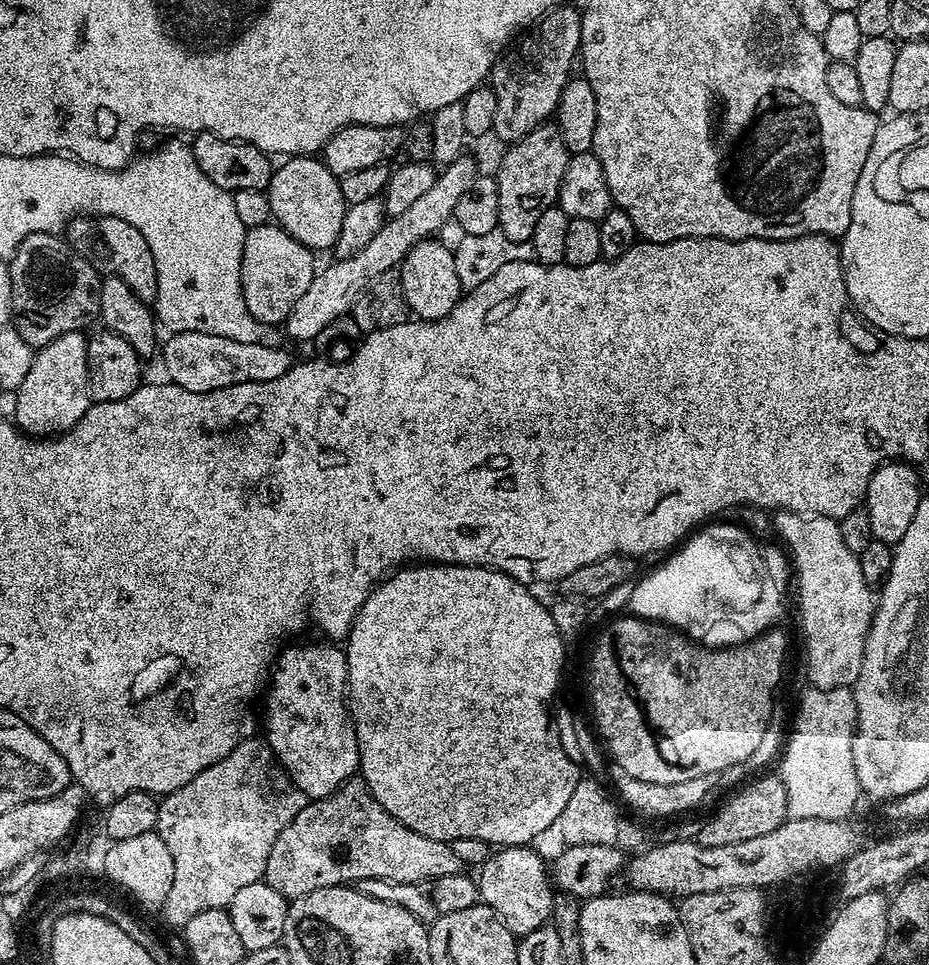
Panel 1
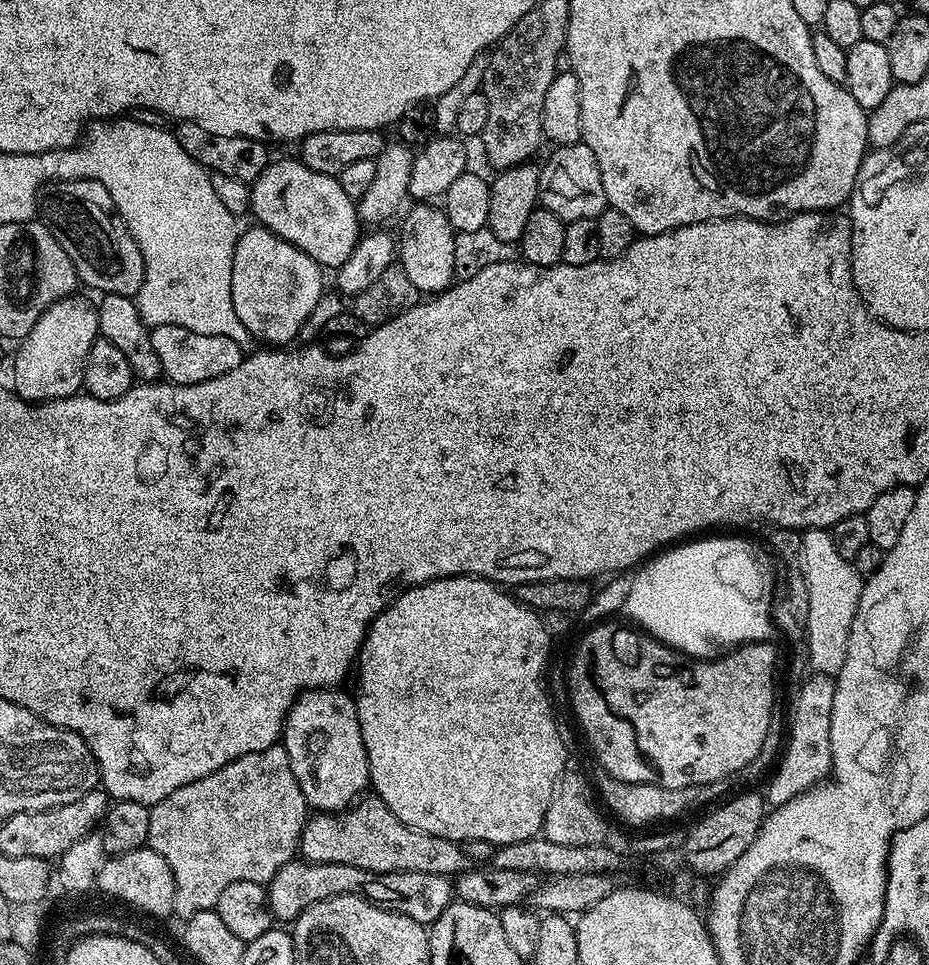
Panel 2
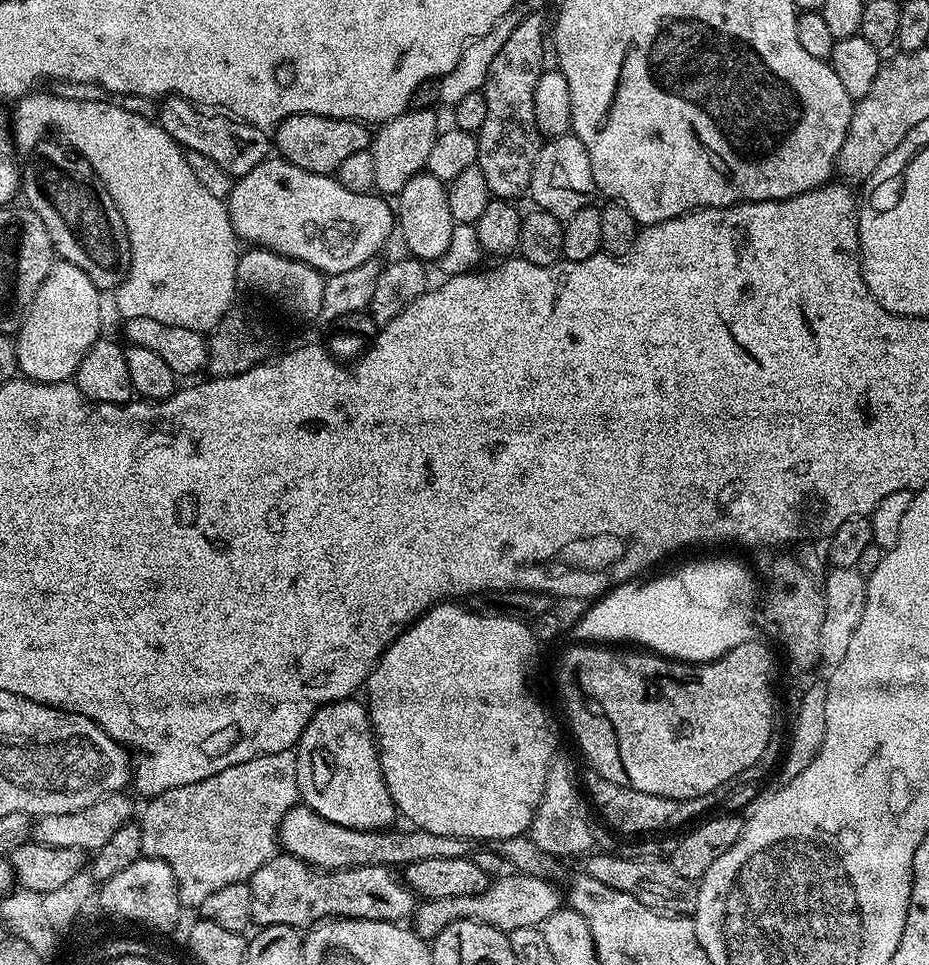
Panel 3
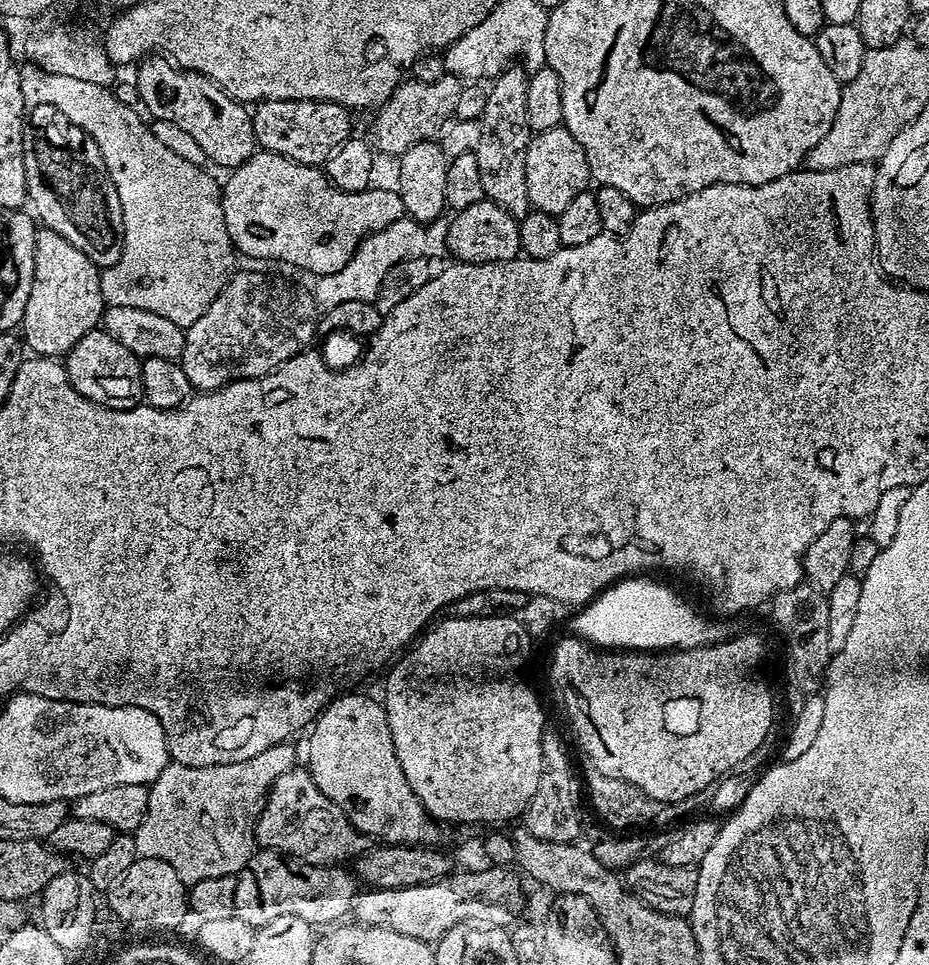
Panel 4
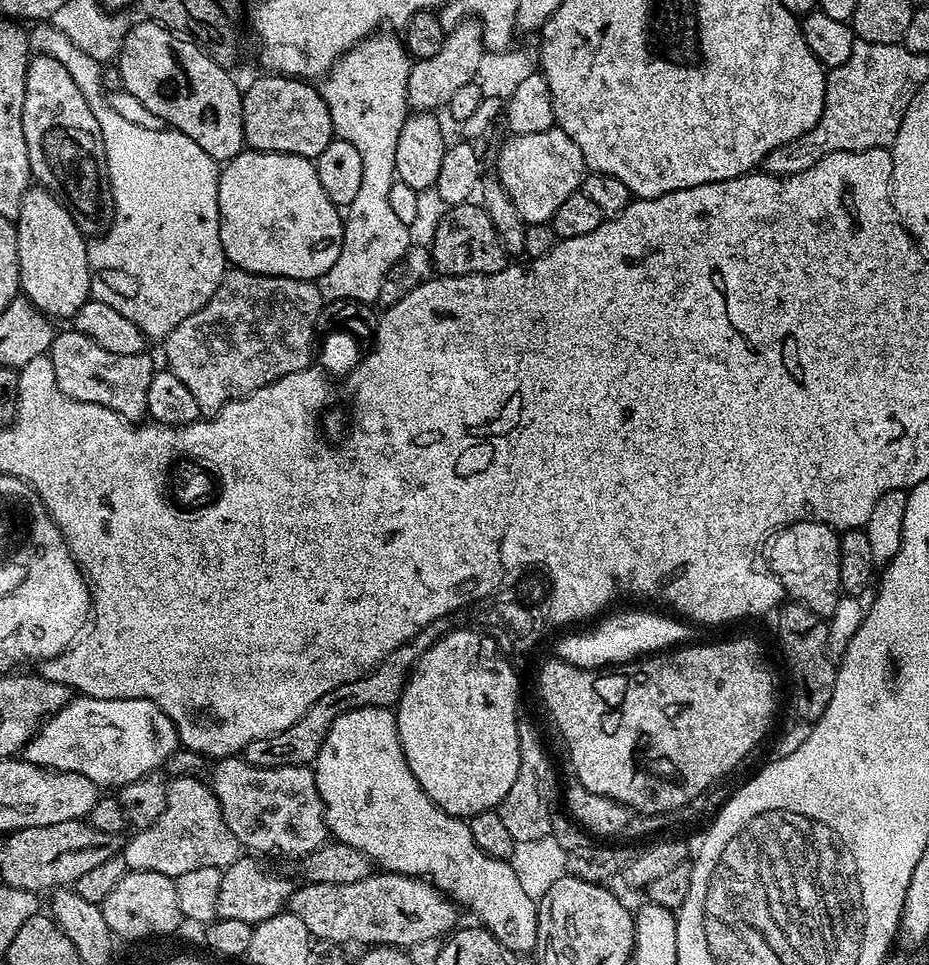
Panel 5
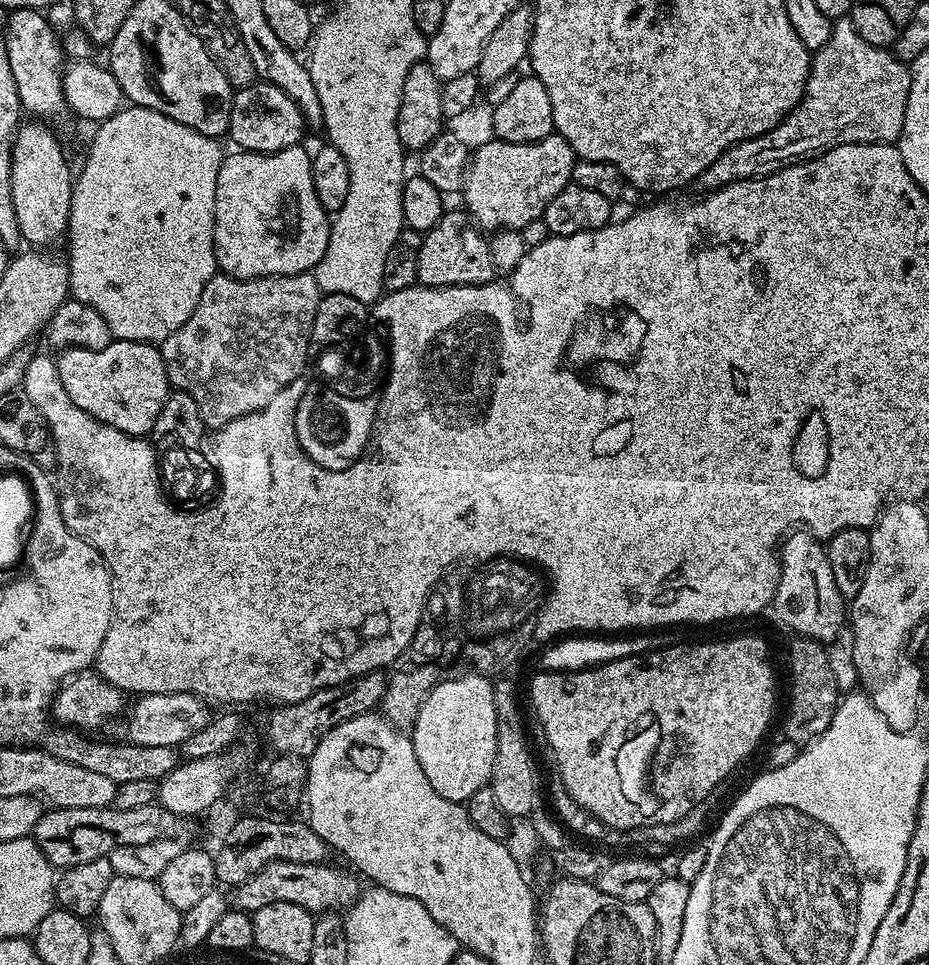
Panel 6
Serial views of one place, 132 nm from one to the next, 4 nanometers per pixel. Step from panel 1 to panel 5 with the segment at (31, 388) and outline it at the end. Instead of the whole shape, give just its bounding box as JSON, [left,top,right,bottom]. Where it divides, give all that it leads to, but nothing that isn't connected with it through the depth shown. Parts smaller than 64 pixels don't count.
[14,186,92,318]

